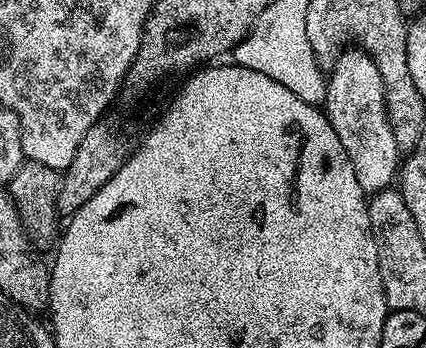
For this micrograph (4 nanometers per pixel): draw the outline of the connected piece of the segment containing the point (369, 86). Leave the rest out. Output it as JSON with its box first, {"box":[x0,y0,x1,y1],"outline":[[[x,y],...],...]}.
{"box":[323,49,403,196],"outline":[[[346,49],[334,61],[327,75],[323,110],[331,129],[335,129],[339,141],[343,141],[343,149],[347,149],[355,177],[359,177],[366,196],[390,190],[398,178],[403,152],[395,141],[395,133],[391,133],[389,115],[385,111],[383,77],[367,52]]]}

